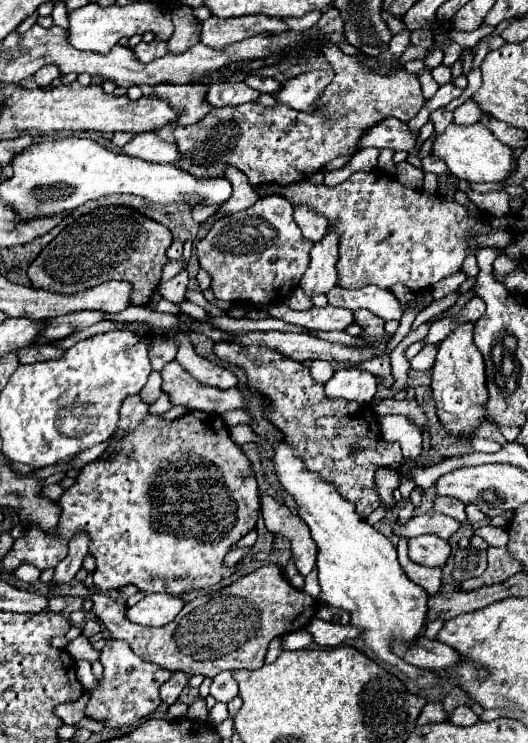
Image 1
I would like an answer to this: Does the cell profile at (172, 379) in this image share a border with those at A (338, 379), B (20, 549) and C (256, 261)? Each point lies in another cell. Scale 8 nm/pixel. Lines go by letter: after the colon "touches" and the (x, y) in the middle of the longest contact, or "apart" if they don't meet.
A: apart
B: touches (205, 411)
C: apart

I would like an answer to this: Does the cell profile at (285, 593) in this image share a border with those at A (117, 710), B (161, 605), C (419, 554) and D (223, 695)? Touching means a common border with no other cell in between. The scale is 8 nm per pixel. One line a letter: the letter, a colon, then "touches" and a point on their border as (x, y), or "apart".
A: touches (140, 656)
B: touches (151, 626)
C: apart
D: touches (222, 671)

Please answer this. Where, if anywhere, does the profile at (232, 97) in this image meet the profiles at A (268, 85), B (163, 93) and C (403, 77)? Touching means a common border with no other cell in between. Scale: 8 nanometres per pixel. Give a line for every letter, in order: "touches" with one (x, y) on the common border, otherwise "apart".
A: touches (252, 88)
B: touches (206, 100)
C: touches (234, 105)

